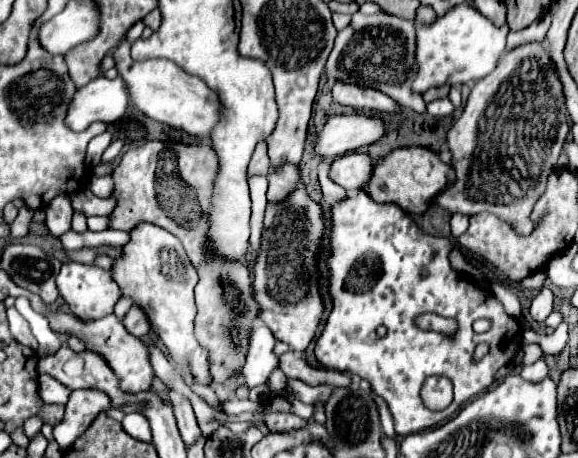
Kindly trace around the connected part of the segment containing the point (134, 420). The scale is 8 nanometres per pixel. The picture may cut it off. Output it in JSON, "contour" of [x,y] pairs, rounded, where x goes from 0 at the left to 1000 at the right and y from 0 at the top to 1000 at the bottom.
{"contour":[[[242,900],[235,904],[218,904],[215,917],[211,917],[211,934],[235,961],[246,961],[246,965],[263,965],[263,943],[260,943],[260,926],[256,926],[256,913],[246,908]]]}

